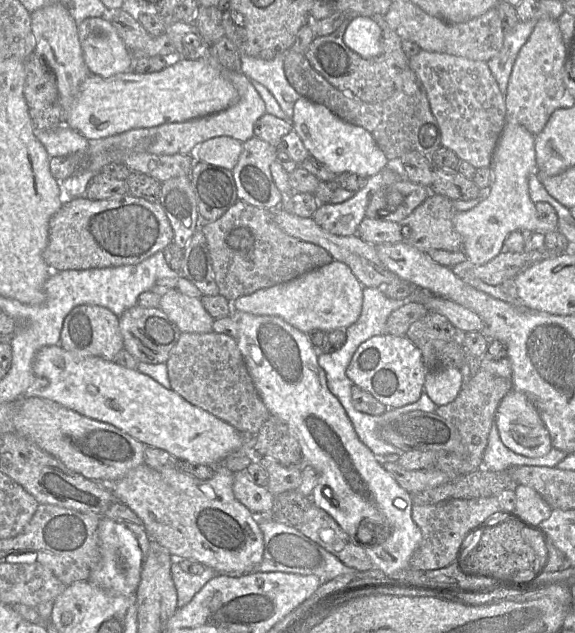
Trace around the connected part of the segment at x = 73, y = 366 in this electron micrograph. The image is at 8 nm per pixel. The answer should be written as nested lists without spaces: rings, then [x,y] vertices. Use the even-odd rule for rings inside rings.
[[[52,345],[45,346],[37,352],[33,371],[34,386],[24,395],[50,399],[81,415],[111,424],[145,446],[164,450],[180,461],[215,467],[238,450],[244,442],[243,435],[225,421],[189,403],[177,392],[163,387],[138,369],[125,368],[116,361],[94,356],[80,356],[65,350],[61,345]]]

